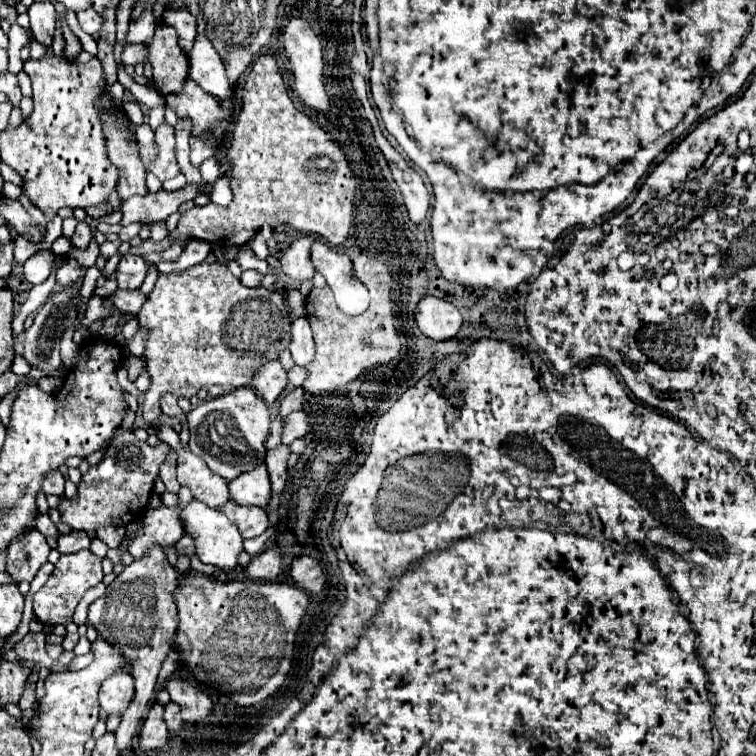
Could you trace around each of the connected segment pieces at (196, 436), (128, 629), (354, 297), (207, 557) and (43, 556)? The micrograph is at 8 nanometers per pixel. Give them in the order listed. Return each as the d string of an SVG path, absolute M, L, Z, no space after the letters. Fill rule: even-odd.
M240 388L224 398L202 402L188 412L188 430L192 452L200 456L214 474L234 480L242 472L266 462L264 444L270 434L270 408L252 388Z
M152 546L144 552L142 558L136 558L130 566L126 566L112 584L108 584L102 598L90 604L88 622L98 630L100 638L118 644L134 666L132 676L136 684L136 696L128 710L122 714L122 722L114 734L118 752L128 750L132 740L138 736L142 720L148 714L150 702L154 698L160 666L172 648L172 636L178 626L178 612L172 598L172 590L178 582L176 578L176 570L168 562L164 550L160 546Z
M316 240L312 244L312 262L316 270L326 278L336 296L336 304L344 314L358 316L368 308L368 290L354 276L352 260L348 254L336 252L322 240Z
M192 500L184 510L182 510L184 526L190 536L196 540L196 556L206 562L214 564L220 570L234 570L238 568L238 556L244 552L244 536L240 534L238 526L232 524L222 512L208 508L206 504Z
M32 530L28 538L12 542L12 546L8 548L6 570L8 574L12 574L12 578L16 578L16 582L32 582L38 568L48 560L48 554L50 546L46 538L38 530Z

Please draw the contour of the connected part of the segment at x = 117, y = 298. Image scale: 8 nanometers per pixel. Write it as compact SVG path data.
M116 290L110 298L122 312L132 312L132 314L138 314L146 302L146 294L142 294L140 290L122 290L122 292Z

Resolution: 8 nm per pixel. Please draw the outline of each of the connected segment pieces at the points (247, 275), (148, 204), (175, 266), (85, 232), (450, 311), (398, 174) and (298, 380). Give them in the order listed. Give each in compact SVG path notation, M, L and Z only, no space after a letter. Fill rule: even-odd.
M246 270L246 272L240 276L240 282L242 282L244 286L252 288L252 286L260 286L260 284L262 284L262 278L264 278L264 274L262 274L262 272Z
M204 184L200 188L180 188L174 192L150 192L144 198L142 196L132 196L122 204L122 226L128 226L132 222L156 222L156 220L166 220L170 214L178 212L178 206L186 200L192 200L196 192L210 194L212 184Z
M190 240L178 260L174 260L174 262L160 262L157 268L160 270L160 273L188 269L190 266L206 260L206 256L208 256L210 250L212 250L212 246L208 242L204 242L204 240Z
M80 220L80 222L78 222L78 226L76 226L76 230L74 230L74 234L72 234L72 244L74 244L76 248L84 250L84 248L88 248L90 240L92 240L90 226L88 226L84 220Z
M424 296L416 308L414 318L422 334L436 342L452 340L462 326L460 310L452 302L436 296Z
M378 122L372 126L374 128L374 136L376 136L376 144L380 146L380 150L384 152L388 164L390 164L390 170L392 170L392 176L402 192L402 198L404 198L404 204L406 204L406 210L410 214L410 220L420 224L426 214L428 214L428 208L430 208L430 194L428 194L428 188L422 180L422 176L402 158L402 154L398 150L394 150L390 146L390 142L384 138Z
M294 366L294 368L291 368L287 372L288 376L288 386L286 387L286 390L291 391L292 389L301 387L304 380L308 376L308 371L305 368L302 368L301 366Z

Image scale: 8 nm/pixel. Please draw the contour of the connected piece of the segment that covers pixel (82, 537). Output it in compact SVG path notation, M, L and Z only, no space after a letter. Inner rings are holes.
M74 530L72 534L66 534L66 536L58 538L58 552L74 554L78 550L90 548L90 542L92 542L92 538L88 534L84 534L82 530Z

